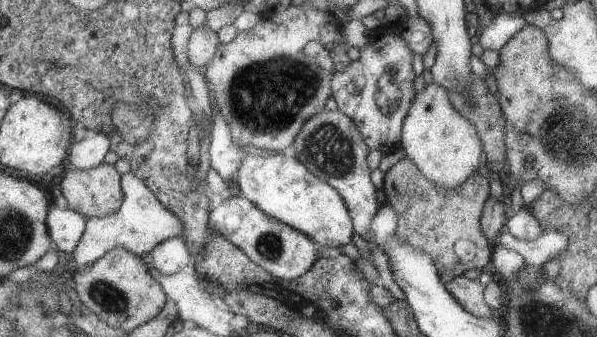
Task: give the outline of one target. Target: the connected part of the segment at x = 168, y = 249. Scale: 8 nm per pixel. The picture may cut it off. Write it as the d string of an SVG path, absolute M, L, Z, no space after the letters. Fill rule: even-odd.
M182 236L163 241L150 254L155 266L164 274L178 274L192 264L191 247Z

